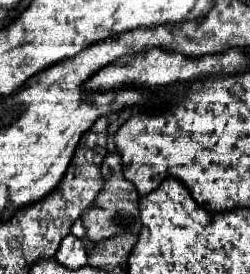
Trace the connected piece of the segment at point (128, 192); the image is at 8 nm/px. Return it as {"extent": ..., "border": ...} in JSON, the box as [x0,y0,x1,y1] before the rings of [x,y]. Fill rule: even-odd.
{"extent":[82,154,140,242],"border":[[[108,154],[102,162],[102,178],[104,178],[104,188],[96,196],[94,204],[82,214],[82,224],[86,228],[86,238],[92,242],[100,242],[106,238],[112,238],[116,234],[138,234],[140,232],[140,214],[138,214],[138,200],[140,194],[134,188],[132,182],[128,182],[122,174],[122,160],[120,154]]]}

